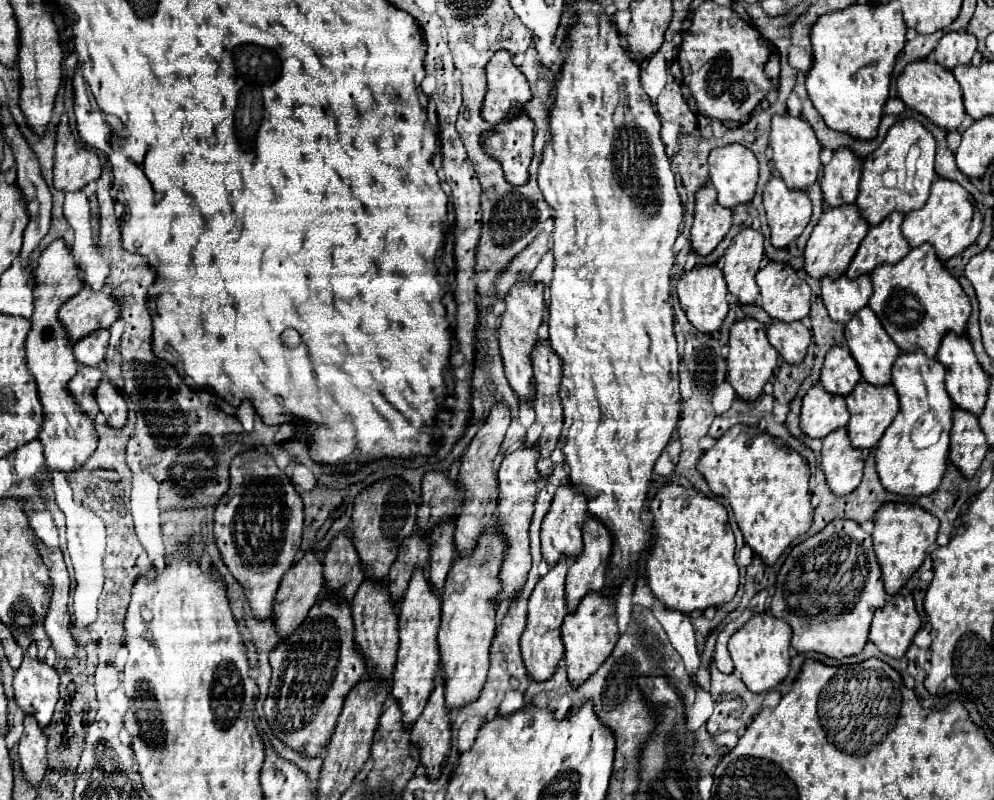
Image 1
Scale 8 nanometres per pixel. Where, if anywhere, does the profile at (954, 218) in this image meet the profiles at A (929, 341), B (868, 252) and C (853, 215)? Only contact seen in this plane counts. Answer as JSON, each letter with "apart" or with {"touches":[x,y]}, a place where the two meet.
{"A":{"touches":[931,246]},"B":{"touches":[902,232]},"C":"apart"}

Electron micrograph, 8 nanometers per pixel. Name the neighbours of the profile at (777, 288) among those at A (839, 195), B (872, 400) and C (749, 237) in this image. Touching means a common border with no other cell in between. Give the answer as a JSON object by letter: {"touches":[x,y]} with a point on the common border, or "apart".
{"A":"apart","B":"apart","C":{"touches":[757,284]}}

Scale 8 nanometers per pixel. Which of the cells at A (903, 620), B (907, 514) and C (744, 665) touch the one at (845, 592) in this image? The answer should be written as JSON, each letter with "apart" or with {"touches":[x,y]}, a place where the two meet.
{"A":{"touches":[872,618]},"B":{"touches":[878,563]},"C":{"touches":[785,622]}}

